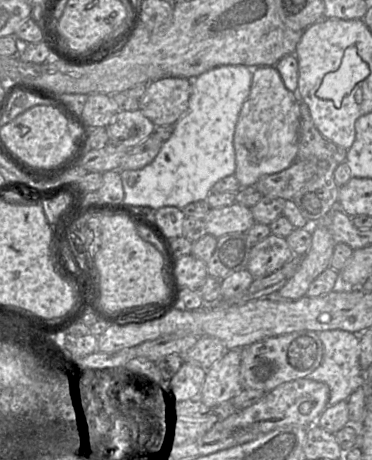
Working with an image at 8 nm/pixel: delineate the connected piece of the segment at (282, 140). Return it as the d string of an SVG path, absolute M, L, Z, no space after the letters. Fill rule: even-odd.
M275 66L251 68L252 83L234 133L236 169L240 187L255 186L264 176L279 173L297 159L299 148L299 97L284 85Z

